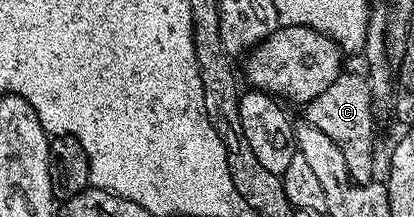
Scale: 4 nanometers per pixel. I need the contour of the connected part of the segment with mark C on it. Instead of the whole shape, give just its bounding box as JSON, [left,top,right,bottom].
[304,73,375,171]

